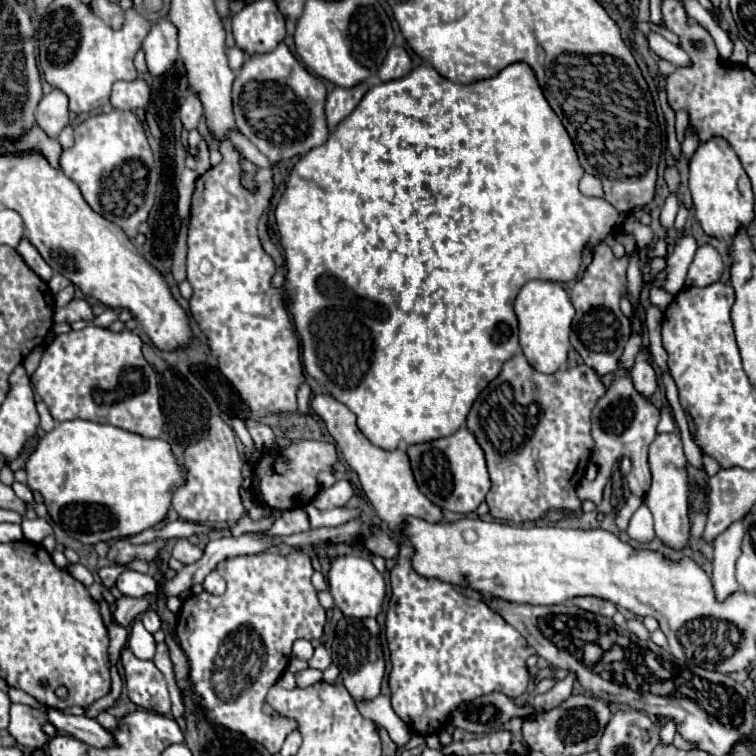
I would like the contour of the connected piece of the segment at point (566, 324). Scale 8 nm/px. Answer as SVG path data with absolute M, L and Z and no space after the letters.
M529 281L515 301L515 313L519 319L519 343L529 365L541 373L555 373L563 367L569 353L569 333L575 309L569 295L559 283Z

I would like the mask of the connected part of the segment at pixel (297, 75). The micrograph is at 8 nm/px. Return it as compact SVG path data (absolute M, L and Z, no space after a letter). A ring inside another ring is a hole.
M279 43L271 53L251 55L239 69L235 81L233 81L233 113L237 119L237 125L241 133L259 147L261 153L265 153L271 161L281 161L295 155L305 155L313 147L323 145L327 141L327 121L325 121L325 97L327 89L325 85L313 77L287 49L285 43Z

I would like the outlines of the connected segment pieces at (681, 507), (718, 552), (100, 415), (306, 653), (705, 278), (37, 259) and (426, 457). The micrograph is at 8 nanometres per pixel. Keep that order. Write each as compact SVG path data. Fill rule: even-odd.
M659 433L649 447L649 467L651 467L651 489L643 497L643 503L651 509L655 519L657 537L671 545L673 549L683 549L689 541L689 479L687 479L687 459L683 455L683 445L677 433Z
M739 519L715 537L713 587L715 587L715 595L719 597L719 601L739 591L739 583L735 579L735 561L741 555L743 535L745 535L745 519Z
M97 325L59 335L43 353L31 377L33 387L45 401L55 421L87 419L115 425L119 429L159 437L163 413L153 367L141 355L141 339L129 329L113 333Z
M297 639L297 641L293 643L293 657L303 659L303 661L309 661L311 655L313 655L313 645L311 645L311 641L307 641L307 639Z
M699 245L697 253L689 265L687 273L687 285L697 285L697 287L707 287L715 281L721 279L723 273L723 259L717 253L713 245Z
M23 237L21 243L17 245L17 253L23 257L23 261L25 261L45 283L51 279L51 275L53 275L51 267L43 261L43 257L39 255L39 251L31 245L31 241L29 241L27 237Z
M461 427L453 435L443 437L443 439L435 439L435 441L421 443L421 445L411 445L407 453L411 459L411 467L413 467L419 489L435 505L443 507L445 511L473 513L479 507L479 503L485 501L491 481L489 481L483 451L477 445L475 437L471 437L467 427Z

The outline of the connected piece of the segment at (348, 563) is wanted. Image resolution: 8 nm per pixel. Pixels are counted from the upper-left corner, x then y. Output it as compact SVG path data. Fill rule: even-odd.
M347 553L331 559L327 581L329 581L331 595L335 599L335 605L343 611L343 615L363 619L363 617L377 617L377 613L381 611L381 605L385 599L385 581L383 581L383 575L373 567L373 563L363 559L363 555Z

